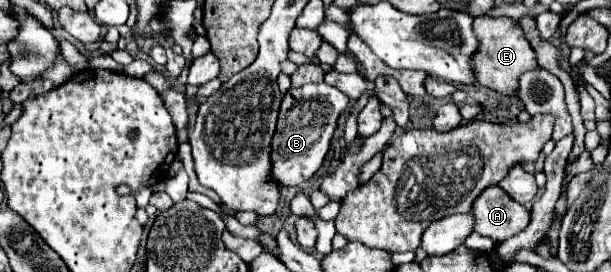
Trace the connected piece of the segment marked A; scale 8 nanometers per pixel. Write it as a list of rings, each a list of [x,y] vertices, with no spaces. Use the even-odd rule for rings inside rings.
[[[498,185],[488,187],[472,205],[472,215],[476,219],[474,231],[502,243],[516,233],[524,231],[530,223],[530,211],[512,201]]]

